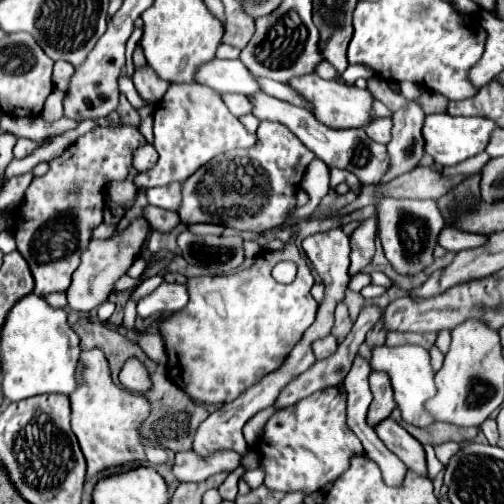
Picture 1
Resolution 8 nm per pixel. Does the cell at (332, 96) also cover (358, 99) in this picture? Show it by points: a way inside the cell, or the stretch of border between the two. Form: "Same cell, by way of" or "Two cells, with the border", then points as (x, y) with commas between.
Same cell, by way of (345, 104)

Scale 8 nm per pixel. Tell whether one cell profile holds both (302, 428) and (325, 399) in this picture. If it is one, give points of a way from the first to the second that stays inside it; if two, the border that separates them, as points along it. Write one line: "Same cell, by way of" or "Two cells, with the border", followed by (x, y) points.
Same cell, by way of (310, 427)

